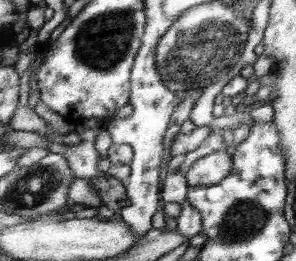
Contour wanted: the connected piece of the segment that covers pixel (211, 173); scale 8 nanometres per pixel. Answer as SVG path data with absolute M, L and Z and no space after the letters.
M225 147L193 162L185 174L188 185L211 186L220 183L232 170L232 158Z

